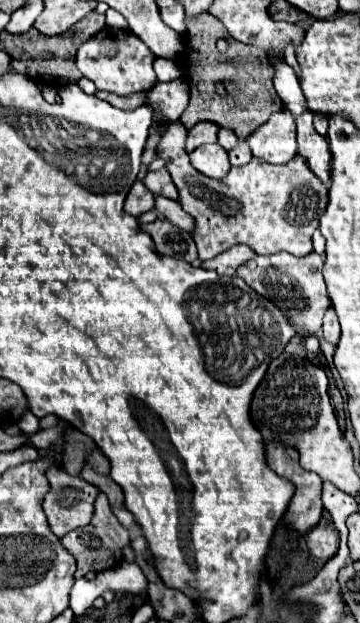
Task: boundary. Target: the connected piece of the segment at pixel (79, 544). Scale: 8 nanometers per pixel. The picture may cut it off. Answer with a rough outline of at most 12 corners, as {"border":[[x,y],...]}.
{"border":[[105,493],[91,523],[61,545],[75,557],[75,577],[121,561],[129,531],[111,513]]}

